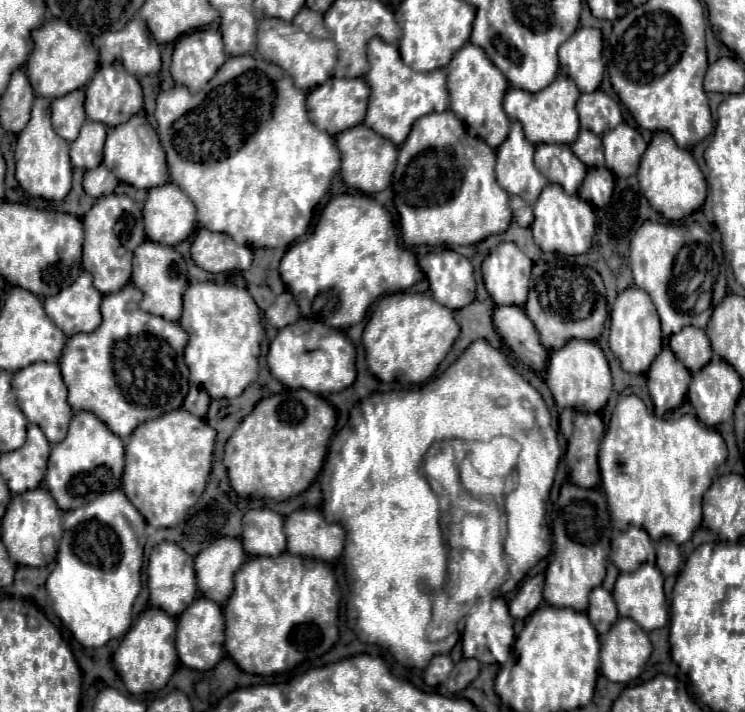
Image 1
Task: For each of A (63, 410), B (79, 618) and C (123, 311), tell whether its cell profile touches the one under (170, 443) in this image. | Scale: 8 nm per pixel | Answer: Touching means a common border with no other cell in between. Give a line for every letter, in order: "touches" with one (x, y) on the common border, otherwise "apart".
A: apart
B: touches (135, 507)
C: touches (150, 419)

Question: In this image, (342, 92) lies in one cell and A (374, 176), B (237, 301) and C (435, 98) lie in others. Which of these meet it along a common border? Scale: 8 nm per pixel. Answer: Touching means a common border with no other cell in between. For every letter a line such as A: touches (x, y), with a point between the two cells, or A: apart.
A: touches (348, 127)
B: apart
C: touches (368, 97)

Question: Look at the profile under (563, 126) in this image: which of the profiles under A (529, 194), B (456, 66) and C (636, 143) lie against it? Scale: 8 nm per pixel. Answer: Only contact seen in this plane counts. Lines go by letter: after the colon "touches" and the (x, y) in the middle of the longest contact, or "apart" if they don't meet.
A: touches (523, 131)
B: touches (503, 106)
C: apart

